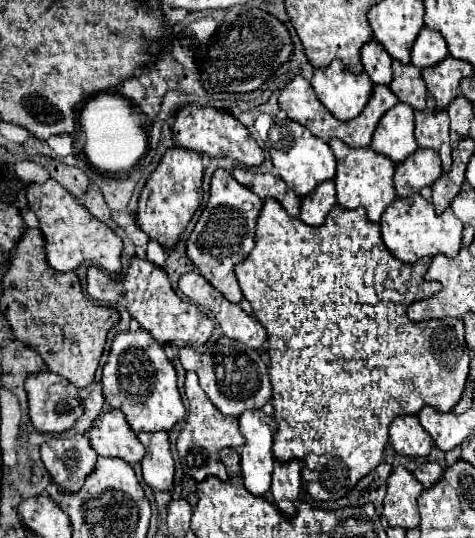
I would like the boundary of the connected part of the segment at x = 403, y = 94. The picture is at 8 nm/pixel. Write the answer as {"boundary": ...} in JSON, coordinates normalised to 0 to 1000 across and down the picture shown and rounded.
{"boundary":[[[827,112],[827,149],[823,149],[819,164],[840,182],[840,190],[853,190],[853,193],[869,197],[874,204],[895,201],[899,164],[886,145],[886,130],[878,123]]]}

